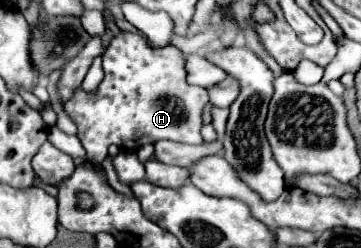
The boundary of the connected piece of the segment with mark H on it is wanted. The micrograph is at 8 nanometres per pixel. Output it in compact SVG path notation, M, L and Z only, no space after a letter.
M120 32L108 44L104 56L104 80L96 94L76 90L74 96L64 104L64 110L78 126L78 138L86 148L88 160L100 164L108 156L108 146L116 144L122 150L138 150L144 144L156 144L156 140L174 140L182 144L202 144L202 108L208 102L208 90L192 86L186 80L184 52L176 46L150 48L148 40L138 32Z

